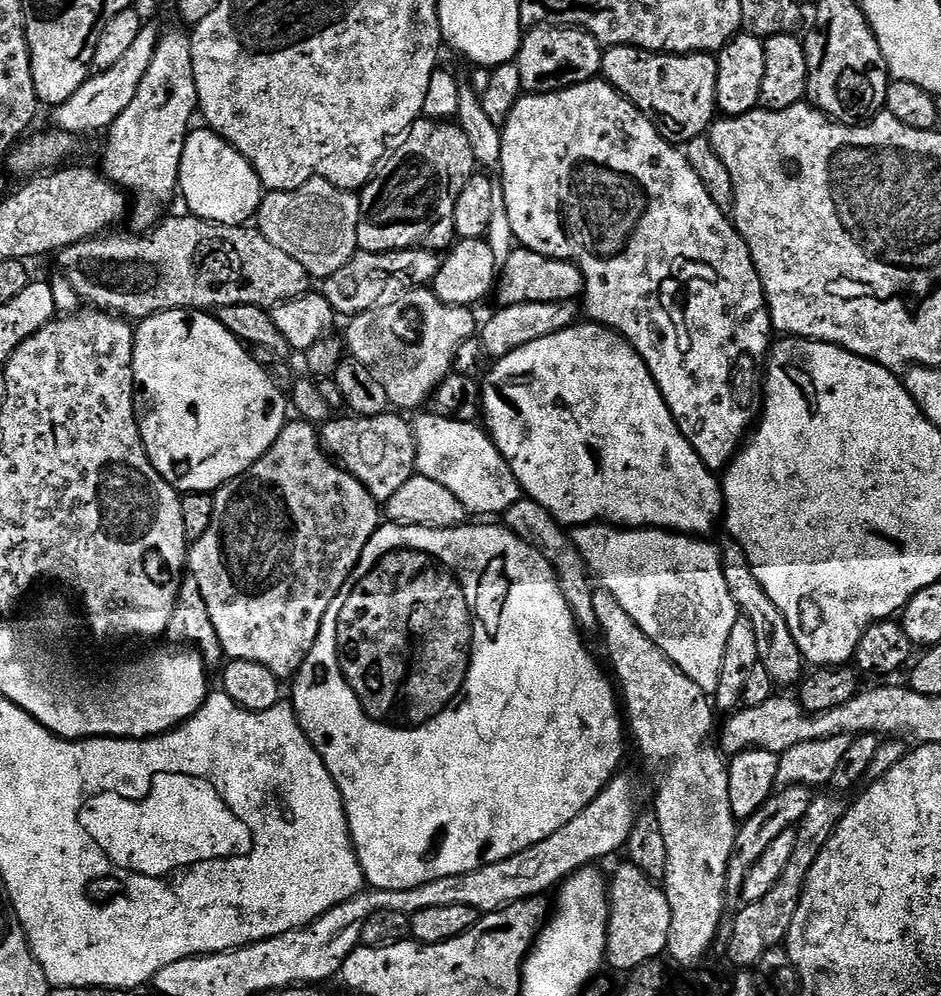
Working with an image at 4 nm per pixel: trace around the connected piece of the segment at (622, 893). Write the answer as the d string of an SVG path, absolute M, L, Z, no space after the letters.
M621 862L610 876L608 890L607 967L629 974L651 960L659 960L668 951L670 938L670 902L663 887L650 879L638 866Z

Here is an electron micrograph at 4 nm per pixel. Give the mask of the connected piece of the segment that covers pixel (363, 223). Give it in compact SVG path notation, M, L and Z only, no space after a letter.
M427 118L416 120L359 193L357 249L374 252L381 247L375 224L409 224L412 228L424 228L428 236L434 235L436 227L440 227L442 235L451 237L456 231L454 206L477 168L470 141L458 123Z

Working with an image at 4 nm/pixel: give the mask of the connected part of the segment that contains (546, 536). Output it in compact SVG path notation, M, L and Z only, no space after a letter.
M527 498L520 499L514 503L510 509L503 513L502 520L505 527L511 529L516 536L522 538L528 545L534 546L550 562L551 568L556 572L556 577L559 580L563 597L566 598L571 612L575 614L580 630L587 635L599 633L600 626L593 606L595 589L593 585L590 586L588 584L590 570L571 535L565 533L567 532L565 527L559 524L540 503Z

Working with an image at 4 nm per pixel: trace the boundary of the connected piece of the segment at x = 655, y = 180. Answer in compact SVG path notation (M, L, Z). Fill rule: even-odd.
M597 78L561 92L547 92L541 96L521 95L510 118L502 125L498 180L504 185L505 208L509 214L515 243L538 254L569 260L580 267L584 274L583 315L585 312L589 321L612 328L630 341L636 353L648 361L650 374L674 422L678 422L678 430L682 430L686 442L690 442L698 458L702 458L704 465L714 473L727 469L735 460L736 453L741 451L750 429L757 423L762 411L762 385L766 375L766 361L774 343L774 329L768 313L768 296L764 293L762 278L754 274L756 267L750 266L752 255L746 242L736 231L729 213L714 206L714 198L706 194L706 186L702 186L698 174L690 170L690 162L686 162L683 151L662 138L656 127L619 90L612 87L607 80ZM656 360L684 360L684 369L681 372L668 372L667 366Z

